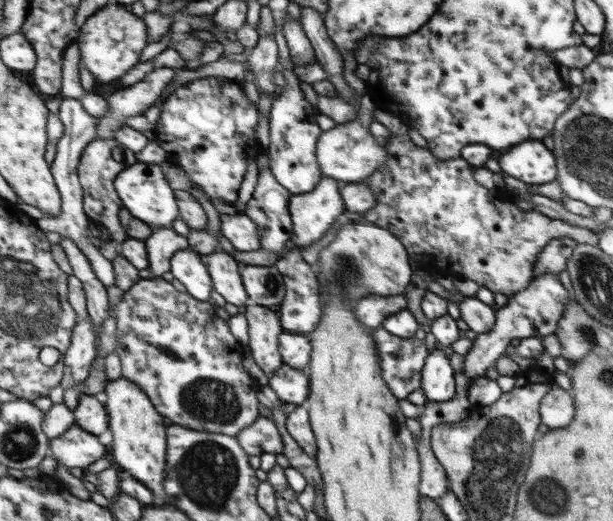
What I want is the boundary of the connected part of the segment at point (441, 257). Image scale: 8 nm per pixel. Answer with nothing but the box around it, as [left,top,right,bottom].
[360,132,596,297]

